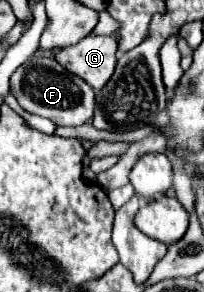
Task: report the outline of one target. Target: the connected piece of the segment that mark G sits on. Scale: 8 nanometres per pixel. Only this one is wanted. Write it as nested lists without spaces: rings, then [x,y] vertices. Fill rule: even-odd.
[[[87,36],[75,46],[61,48],[57,52],[57,62],[69,72],[81,76],[95,92],[99,92],[113,76],[117,58],[117,42],[111,36]]]

